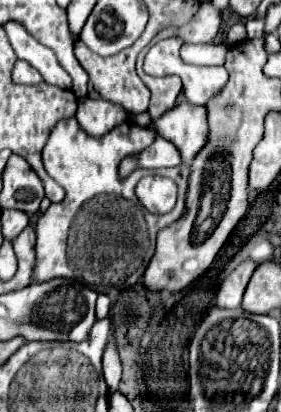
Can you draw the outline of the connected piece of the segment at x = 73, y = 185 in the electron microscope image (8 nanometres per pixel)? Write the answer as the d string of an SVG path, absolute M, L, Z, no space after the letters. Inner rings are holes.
M65 118L57 122L43 150L43 164L47 174L65 188L67 196L63 202L51 204L47 212L39 214L35 224L37 242L31 282L71 278L109 296L115 296L115 290L119 292L139 282L153 256L157 232L181 218L185 210L189 178L189 166L181 164L165 170L135 170L125 182L119 180L117 170L121 160L127 154L141 150L145 136L157 134L147 126L123 122L105 136L93 138L79 126L77 118ZM149 174L175 180L179 196L175 208L169 214L151 214L139 204L135 196L135 184Z

